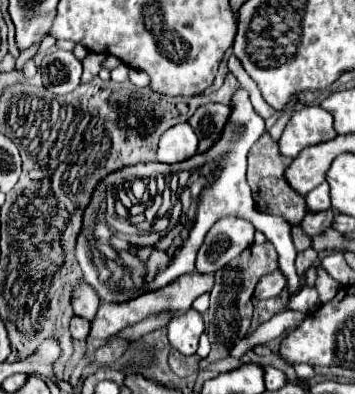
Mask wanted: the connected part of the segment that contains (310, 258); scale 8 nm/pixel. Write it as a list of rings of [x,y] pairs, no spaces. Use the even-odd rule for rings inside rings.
[[[307,248],[305,252],[297,254],[295,268],[297,268],[297,274],[299,274],[299,278],[301,278],[301,280],[305,280],[305,272],[307,272],[311,266],[315,266],[317,258],[319,258],[319,256],[317,256],[317,252],[315,252],[313,248]]]

